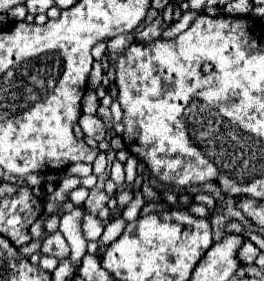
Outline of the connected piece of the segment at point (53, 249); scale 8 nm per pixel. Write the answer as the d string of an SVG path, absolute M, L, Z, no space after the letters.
M61 231L51 233L51 235L43 241L41 253L43 253L43 255L53 255L53 257L57 257L57 259L67 257L67 255L69 255L69 245L67 245L63 233L61 233Z

